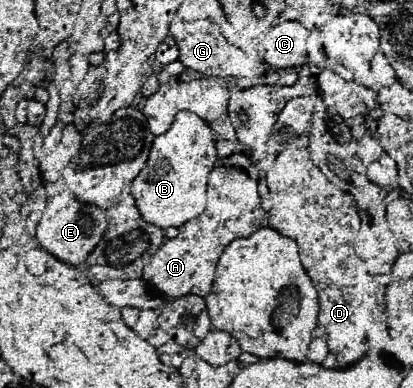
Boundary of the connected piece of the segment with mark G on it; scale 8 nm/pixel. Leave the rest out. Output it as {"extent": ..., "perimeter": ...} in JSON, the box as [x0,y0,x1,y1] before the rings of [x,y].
{"extent":[169,16,255,76],"perimeter":[[[175,16],[169,24],[169,34],[181,52],[181,62],[191,72],[199,74],[211,74],[211,76],[253,76],[255,64],[251,58],[247,58],[241,50],[229,46],[225,38],[221,36],[221,30],[215,22],[209,18],[197,18],[195,22],[183,22],[179,16]]]}

